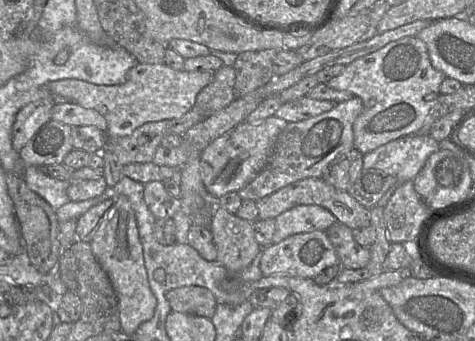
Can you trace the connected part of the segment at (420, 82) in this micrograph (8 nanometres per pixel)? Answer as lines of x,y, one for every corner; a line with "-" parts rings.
416,36
390,42
354,60
327,84
361,98
364,108
353,123
354,147
366,154
390,141
418,132
441,94
440,86
445,77
432,66
426,44

